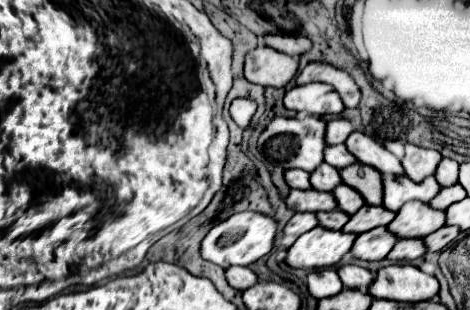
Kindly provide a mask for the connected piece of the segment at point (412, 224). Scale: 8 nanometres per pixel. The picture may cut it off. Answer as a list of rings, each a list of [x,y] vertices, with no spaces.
[[[407,202],[387,226],[399,238],[425,238],[445,226],[445,212],[435,210],[425,202]]]

